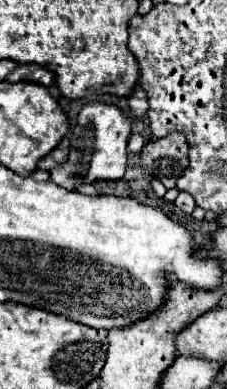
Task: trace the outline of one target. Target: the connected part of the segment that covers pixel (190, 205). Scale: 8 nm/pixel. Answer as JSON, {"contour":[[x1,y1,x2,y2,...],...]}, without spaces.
{"contour":[[180,192,178,198,174,200,174,204,176,204,176,208,180,208,184,214,192,214,192,210,196,208,194,198,192,198,190,194,186,194,186,192]]}

